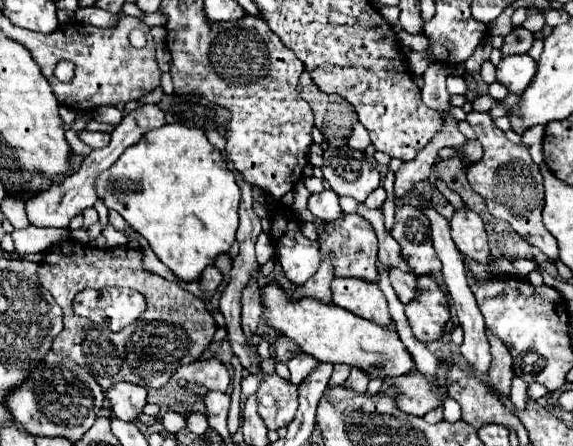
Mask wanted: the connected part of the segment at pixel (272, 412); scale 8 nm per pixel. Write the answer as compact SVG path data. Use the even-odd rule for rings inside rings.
M277 373L265 377L257 389L259 415L267 429L289 425L297 413L297 387Z

